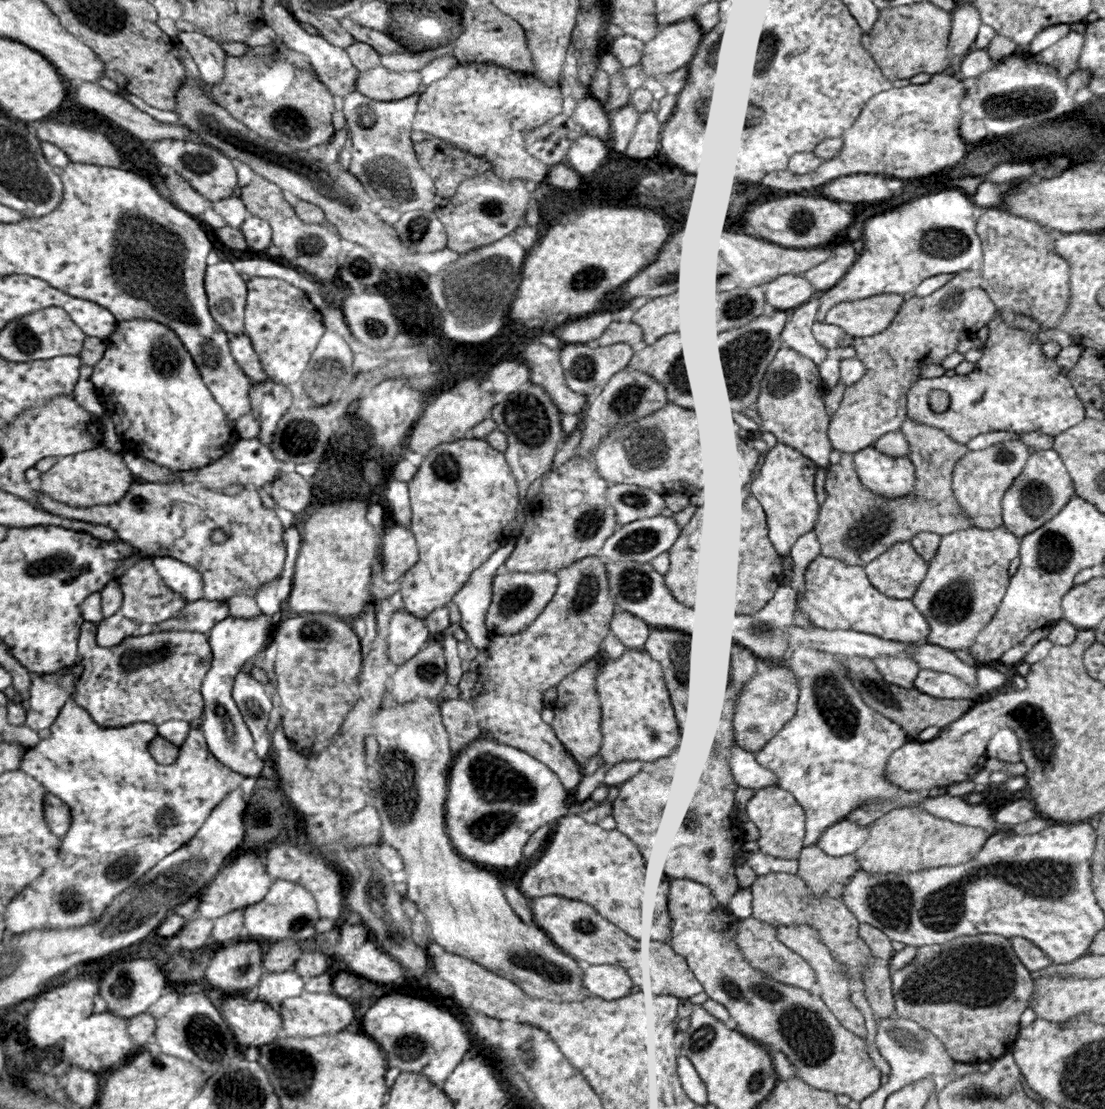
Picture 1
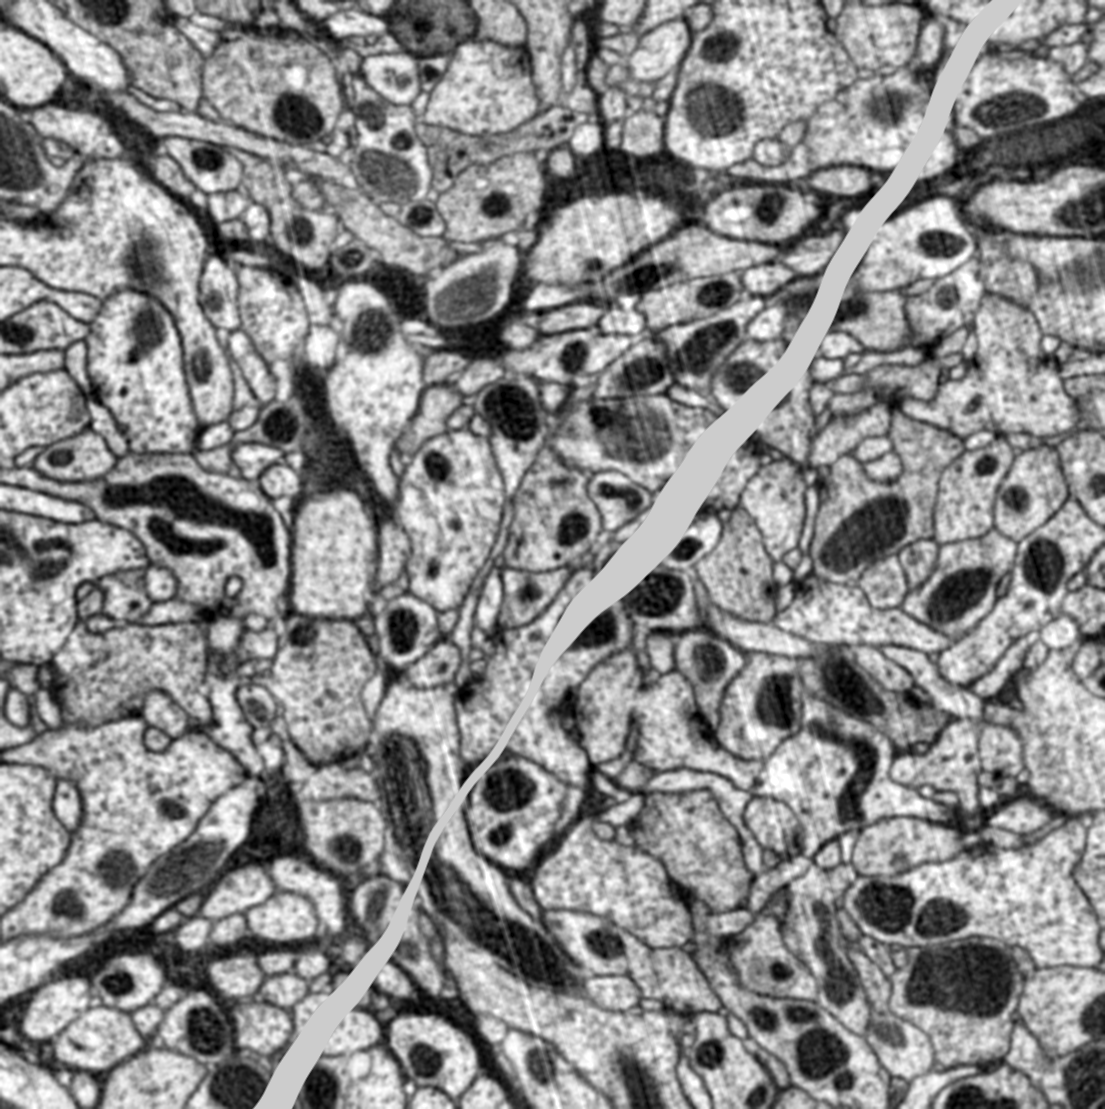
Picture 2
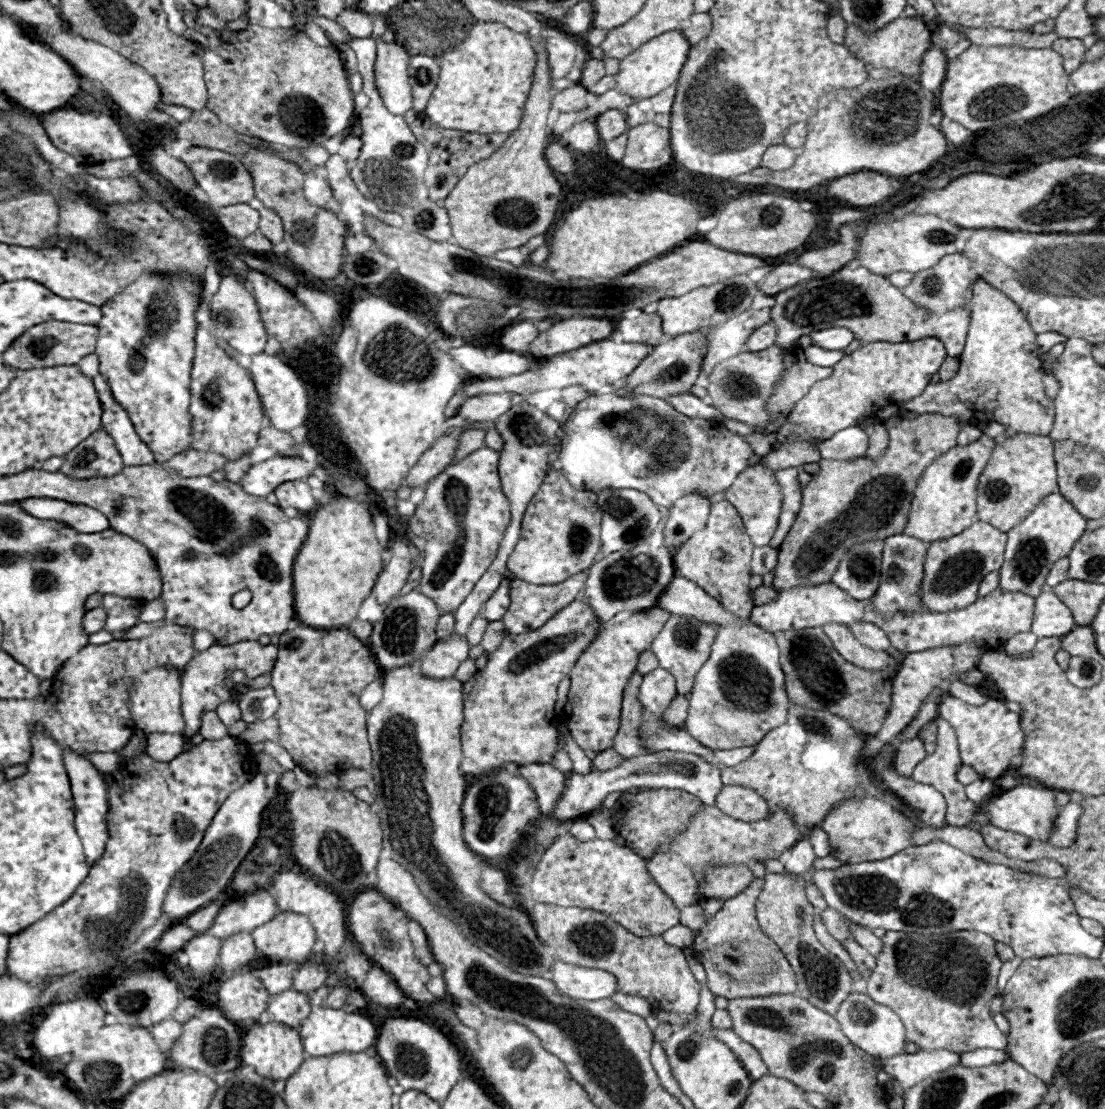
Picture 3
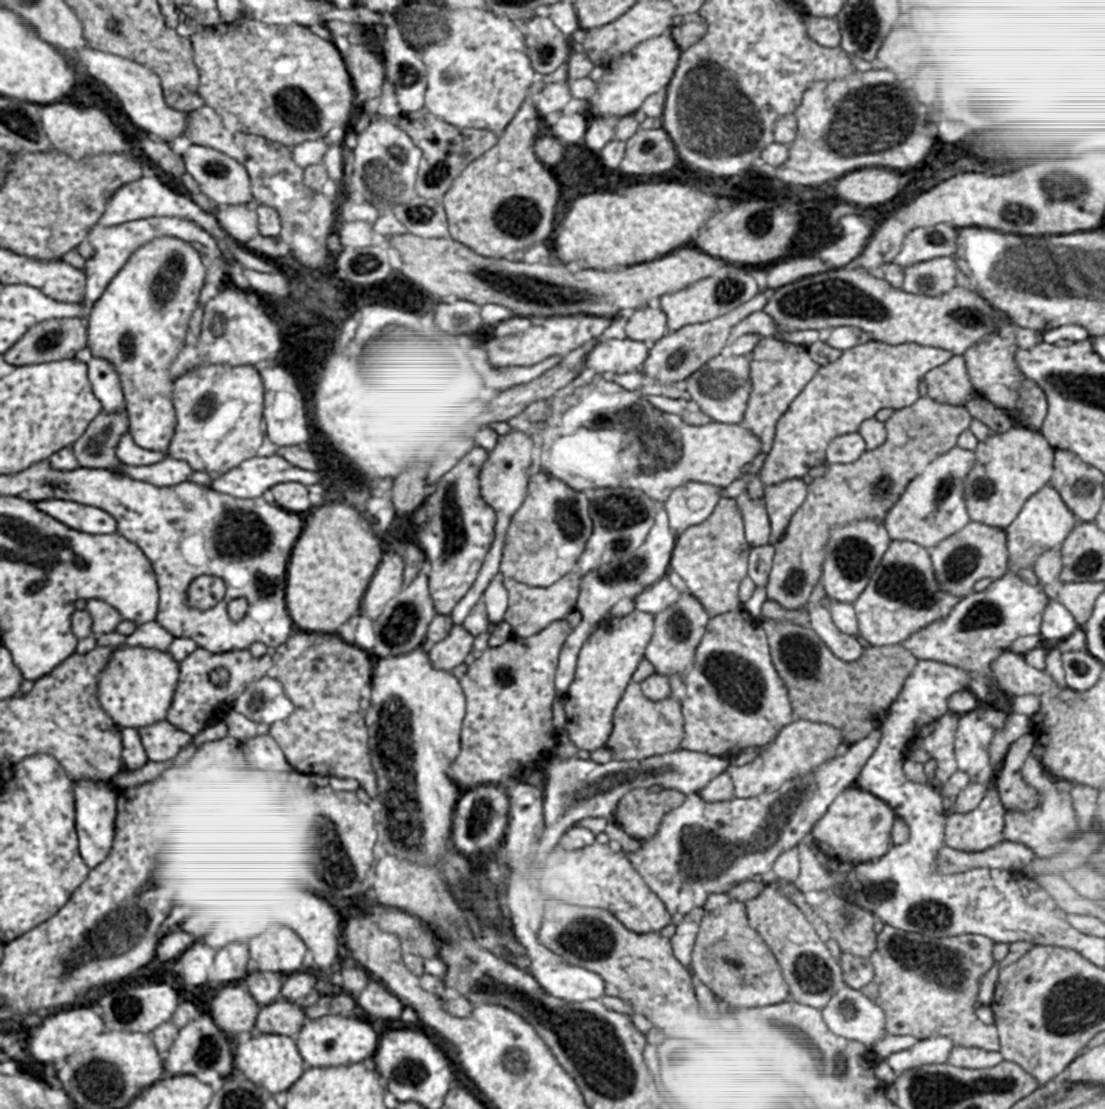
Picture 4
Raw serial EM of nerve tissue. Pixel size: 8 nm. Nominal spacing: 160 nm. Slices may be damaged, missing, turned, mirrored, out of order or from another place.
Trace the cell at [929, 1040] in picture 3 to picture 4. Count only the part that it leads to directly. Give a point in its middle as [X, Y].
[928, 987]

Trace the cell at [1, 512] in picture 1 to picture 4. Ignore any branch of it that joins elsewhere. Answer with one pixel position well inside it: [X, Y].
[91, 520]

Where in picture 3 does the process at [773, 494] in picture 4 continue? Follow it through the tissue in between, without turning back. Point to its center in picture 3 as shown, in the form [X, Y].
[787, 478]

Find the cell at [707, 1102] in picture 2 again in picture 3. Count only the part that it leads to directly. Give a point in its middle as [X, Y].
[657, 1058]

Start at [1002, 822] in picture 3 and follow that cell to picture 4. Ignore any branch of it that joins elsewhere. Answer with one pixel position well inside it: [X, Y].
[1049, 830]

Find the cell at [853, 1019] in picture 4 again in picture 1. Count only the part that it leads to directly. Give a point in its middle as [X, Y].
[912, 1052]

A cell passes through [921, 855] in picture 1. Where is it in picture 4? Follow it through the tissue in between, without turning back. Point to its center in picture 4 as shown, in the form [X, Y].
[857, 827]

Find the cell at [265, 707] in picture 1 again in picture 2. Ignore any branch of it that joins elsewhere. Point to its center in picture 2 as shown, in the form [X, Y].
[257, 701]

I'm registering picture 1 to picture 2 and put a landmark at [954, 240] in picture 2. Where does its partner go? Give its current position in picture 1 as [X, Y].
[957, 236]

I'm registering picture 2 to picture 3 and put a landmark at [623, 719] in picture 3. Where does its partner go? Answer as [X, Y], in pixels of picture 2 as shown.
[635, 727]

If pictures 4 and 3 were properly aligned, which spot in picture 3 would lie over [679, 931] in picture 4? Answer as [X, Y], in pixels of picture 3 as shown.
[679, 931]

